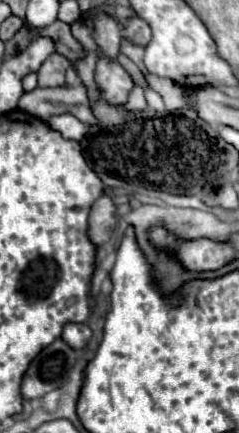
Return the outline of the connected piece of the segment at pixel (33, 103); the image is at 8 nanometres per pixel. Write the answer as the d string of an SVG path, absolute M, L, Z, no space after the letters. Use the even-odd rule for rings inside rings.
M77 84L71 88L35 88L23 92L19 98L19 108L35 118L49 120L51 116L69 112L85 124L93 124L93 108L89 108L87 86Z

